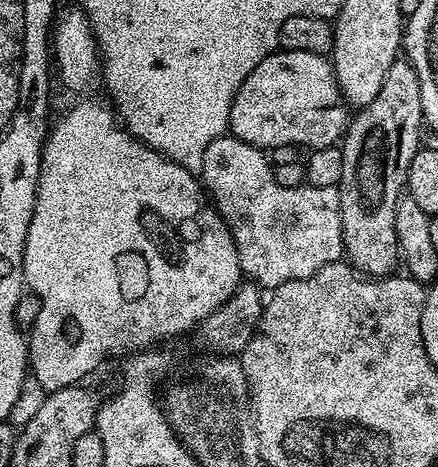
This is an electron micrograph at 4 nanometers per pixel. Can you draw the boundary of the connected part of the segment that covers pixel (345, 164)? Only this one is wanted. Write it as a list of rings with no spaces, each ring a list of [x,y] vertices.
[[[399,58],[387,70],[379,94],[350,119],[339,144],[342,176],[336,189],[341,211],[341,246],[348,263],[366,277],[385,278],[396,269],[393,267],[398,267],[396,202],[406,187],[411,158],[422,147],[421,128],[419,78],[408,59]]]

